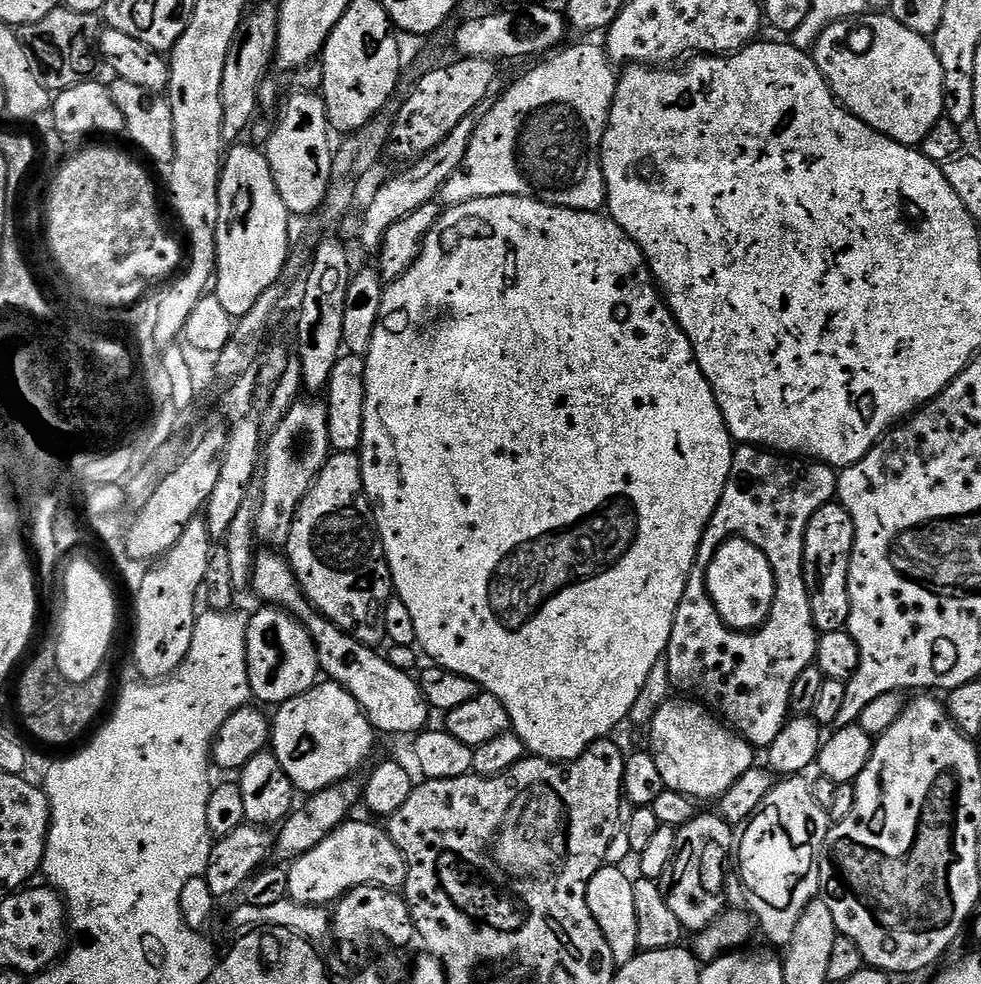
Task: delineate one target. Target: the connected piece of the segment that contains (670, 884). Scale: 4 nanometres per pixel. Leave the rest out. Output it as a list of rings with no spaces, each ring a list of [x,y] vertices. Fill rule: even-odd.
[[[696,814],[688,824],[678,828],[676,852],[672,855],[672,867],[663,890],[666,906],[674,910],[674,918],[678,918],[681,929],[688,931],[689,928],[689,933],[698,933],[709,928],[726,911],[724,878],[731,852],[733,855],[734,828],[719,814]]]

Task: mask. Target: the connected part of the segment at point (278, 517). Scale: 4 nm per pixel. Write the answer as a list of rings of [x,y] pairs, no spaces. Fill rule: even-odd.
[[[297,399],[296,403],[292,405],[292,409],[282,418],[280,425],[271,429],[269,436],[272,437],[269,440],[267,437],[266,447],[262,452],[262,479],[258,484],[260,504],[256,508],[256,538],[261,545],[269,544],[272,547],[269,549],[272,550],[280,550],[287,545],[298,506],[304,501],[308,491],[312,489],[312,484],[318,478],[322,466],[326,466],[332,452],[330,430],[328,429],[328,406],[327,403],[320,401],[319,404],[316,400],[319,399]]]

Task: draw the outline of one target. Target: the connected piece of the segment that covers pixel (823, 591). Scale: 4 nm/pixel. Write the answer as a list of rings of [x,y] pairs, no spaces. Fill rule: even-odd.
[[[823,504],[810,518],[804,535],[804,581],[810,598],[812,625],[817,633],[842,632],[850,618],[850,558],[854,546],[854,522],[852,516],[839,504]]]

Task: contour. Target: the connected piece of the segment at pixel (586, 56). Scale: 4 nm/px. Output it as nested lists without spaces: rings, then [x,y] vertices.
[[[601,45],[566,47],[541,59],[537,68],[514,81],[504,97],[489,107],[470,138],[462,166],[446,182],[445,205],[495,196],[530,196],[579,212],[600,212],[605,207],[600,143],[618,76]]]

